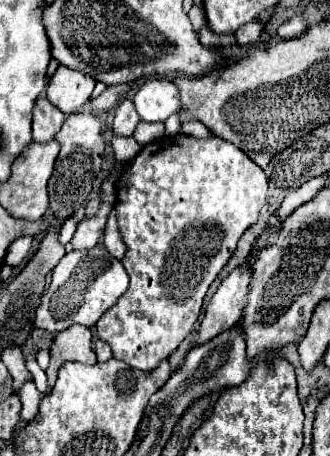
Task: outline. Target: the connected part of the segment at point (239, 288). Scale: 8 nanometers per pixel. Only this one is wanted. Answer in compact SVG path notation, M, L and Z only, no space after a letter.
M241 265L235 271L231 271L231 275L219 285L217 293L211 297L211 303L205 309L205 317L193 343L195 347L207 343L209 339L227 331L239 321L241 309L247 303L247 283L249 273L245 271L245 265Z

